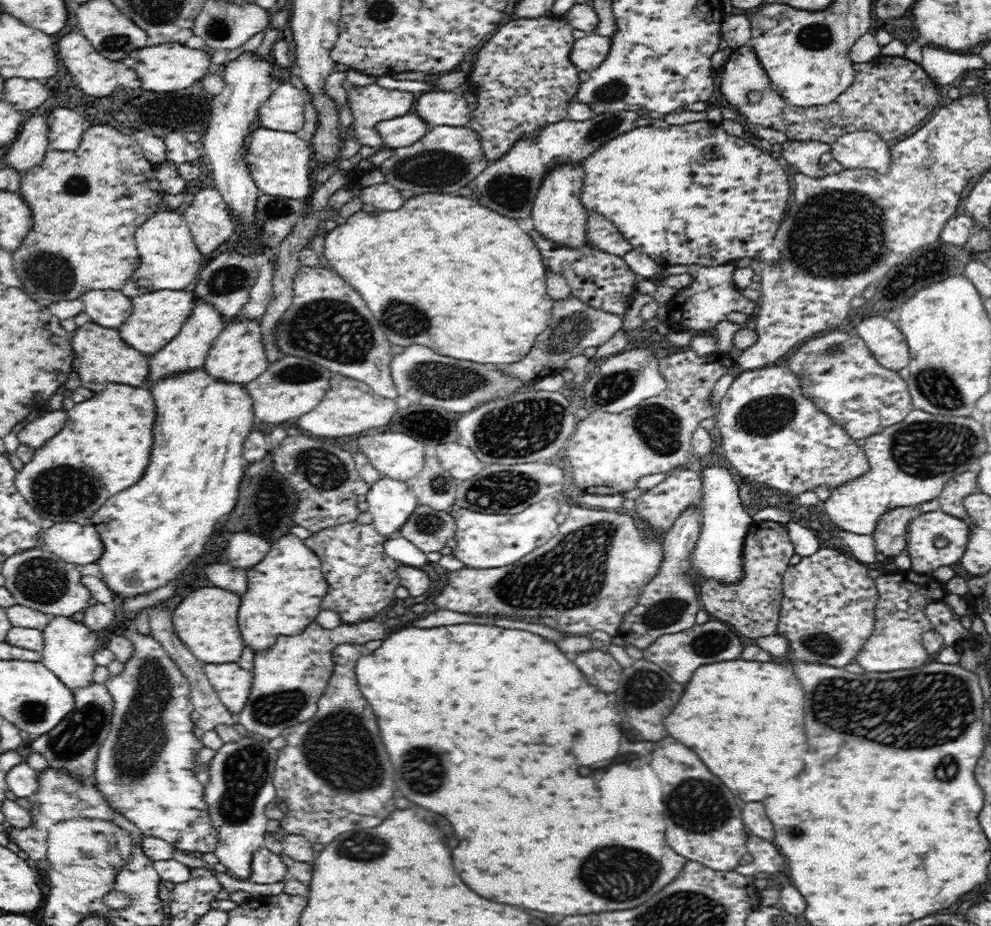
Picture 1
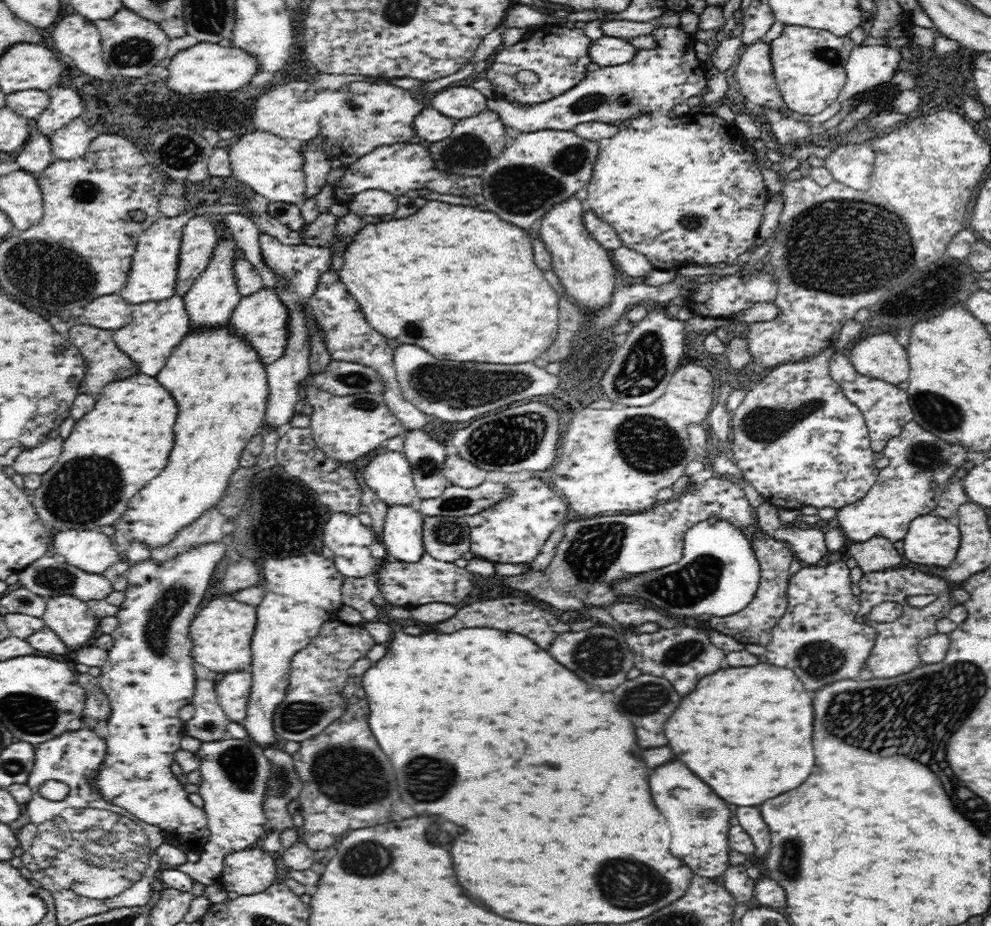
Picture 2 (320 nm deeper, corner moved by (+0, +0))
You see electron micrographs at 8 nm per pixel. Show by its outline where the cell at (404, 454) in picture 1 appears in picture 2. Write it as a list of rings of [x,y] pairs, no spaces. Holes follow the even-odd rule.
[[[385,449],[370,460],[362,476],[388,507],[414,505],[418,500],[412,471],[402,452]]]

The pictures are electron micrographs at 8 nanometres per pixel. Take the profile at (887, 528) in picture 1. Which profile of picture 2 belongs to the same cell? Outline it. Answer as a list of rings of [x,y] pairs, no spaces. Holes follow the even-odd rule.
[[[872,537],[866,542],[852,544],[847,555],[856,560],[857,567],[866,576],[866,573],[872,571],[896,568],[902,562],[902,556],[897,549],[895,544],[884,537]]]

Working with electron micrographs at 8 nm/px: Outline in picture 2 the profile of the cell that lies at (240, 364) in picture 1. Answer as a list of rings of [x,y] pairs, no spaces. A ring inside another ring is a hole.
[[[262,287],[262,290],[242,297],[228,323],[236,335],[243,336],[254,347],[259,359],[266,365],[284,356],[289,336],[292,335],[289,328],[289,310],[280,300],[277,289],[272,287]]]

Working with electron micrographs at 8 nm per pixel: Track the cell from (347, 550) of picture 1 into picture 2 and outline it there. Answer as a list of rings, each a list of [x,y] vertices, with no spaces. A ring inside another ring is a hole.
[[[376,572],[355,579],[346,577],[342,586],[342,603],[362,613],[366,621],[376,620],[378,610],[371,600],[380,595],[378,575]]]

